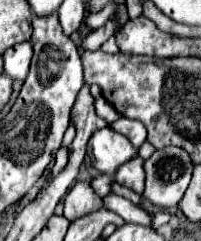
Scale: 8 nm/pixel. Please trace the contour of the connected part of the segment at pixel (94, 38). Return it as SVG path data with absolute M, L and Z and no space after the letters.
M108 20L106 26L102 26L102 28L94 30L94 32L88 32L84 36L84 40L82 40L82 50L98 50L112 36L114 30L116 30L116 24L112 20Z

